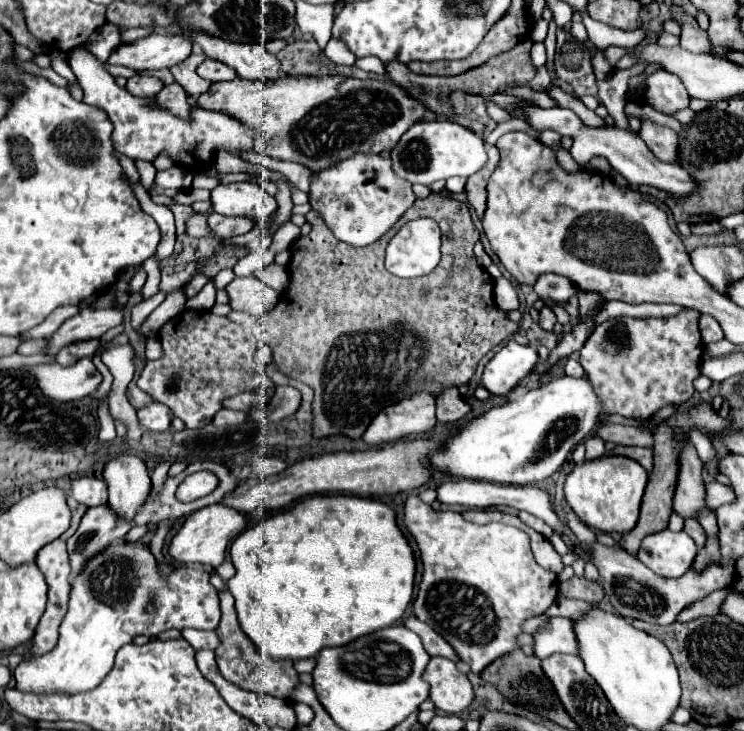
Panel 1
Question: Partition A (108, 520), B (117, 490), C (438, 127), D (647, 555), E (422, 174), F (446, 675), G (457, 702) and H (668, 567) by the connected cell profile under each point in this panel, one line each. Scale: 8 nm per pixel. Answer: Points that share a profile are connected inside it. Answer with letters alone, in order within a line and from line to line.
A
B
C E
D H
F G

